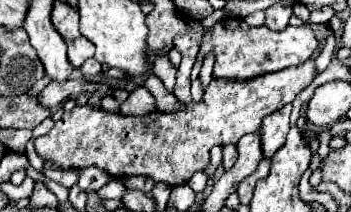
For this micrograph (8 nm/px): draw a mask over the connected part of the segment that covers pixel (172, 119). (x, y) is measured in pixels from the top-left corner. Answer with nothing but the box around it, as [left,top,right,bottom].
[35,29,315,187]

